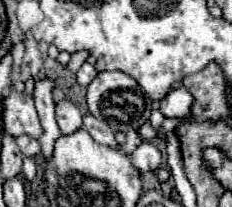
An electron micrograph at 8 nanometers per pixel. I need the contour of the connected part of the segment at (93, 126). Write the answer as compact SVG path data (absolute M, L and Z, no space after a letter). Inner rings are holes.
M88 115L88 117L84 117L84 129L94 137L94 141L98 141L100 145L108 145L108 147L112 147L112 149L120 149L120 145L118 145L118 141L116 141L116 131L114 129L110 129L104 121L98 121L96 117L92 117L92 115Z

